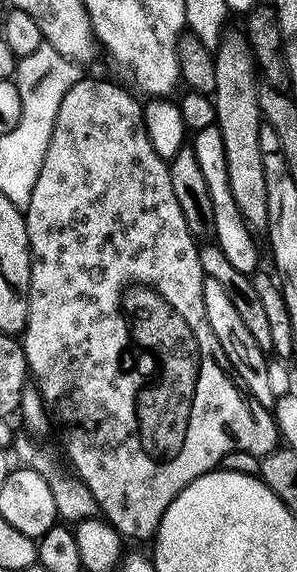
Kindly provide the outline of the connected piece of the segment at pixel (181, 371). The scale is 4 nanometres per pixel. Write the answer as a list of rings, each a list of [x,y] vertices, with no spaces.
[[[80,77],[77,85],[73,85],[73,89],[69,89],[69,93],[65,93],[61,99],[53,137],[41,165],[41,174],[37,176],[37,185],[33,185],[33,197],[29,197],[25,218],[31,246],[31,280],[29,317],[27,328],[21,333],[21,342],[30,378],[42,395],[54,422],[55,419],[59,422],[63,451],[68,461],[75,466],[74,474],[88,486],[93,499],[97,501],[102,518],[128,540],[150,540],[158,532],[159,523],[169,505],[193,480],[216,470],[223,458],[234,451],[253,453],[260,457],[270,455],[280,446],[281,436],[274,414],[249,393],[244,383],[239,382],[225,349],[221,349],[221,341],[217,341],[217,333],[213,333],[209,325],[209,317],[205,317],[205,276],[199,260],[200,244],[196,236],[191,234],[189,225],[185,225],[185,213],[181,213],[181,205],[177,205],[173,181],[169,181],[168,160],[162,159],[153,149],[145,133],[143,103],[135,100],[125,88],[107,79]]]

